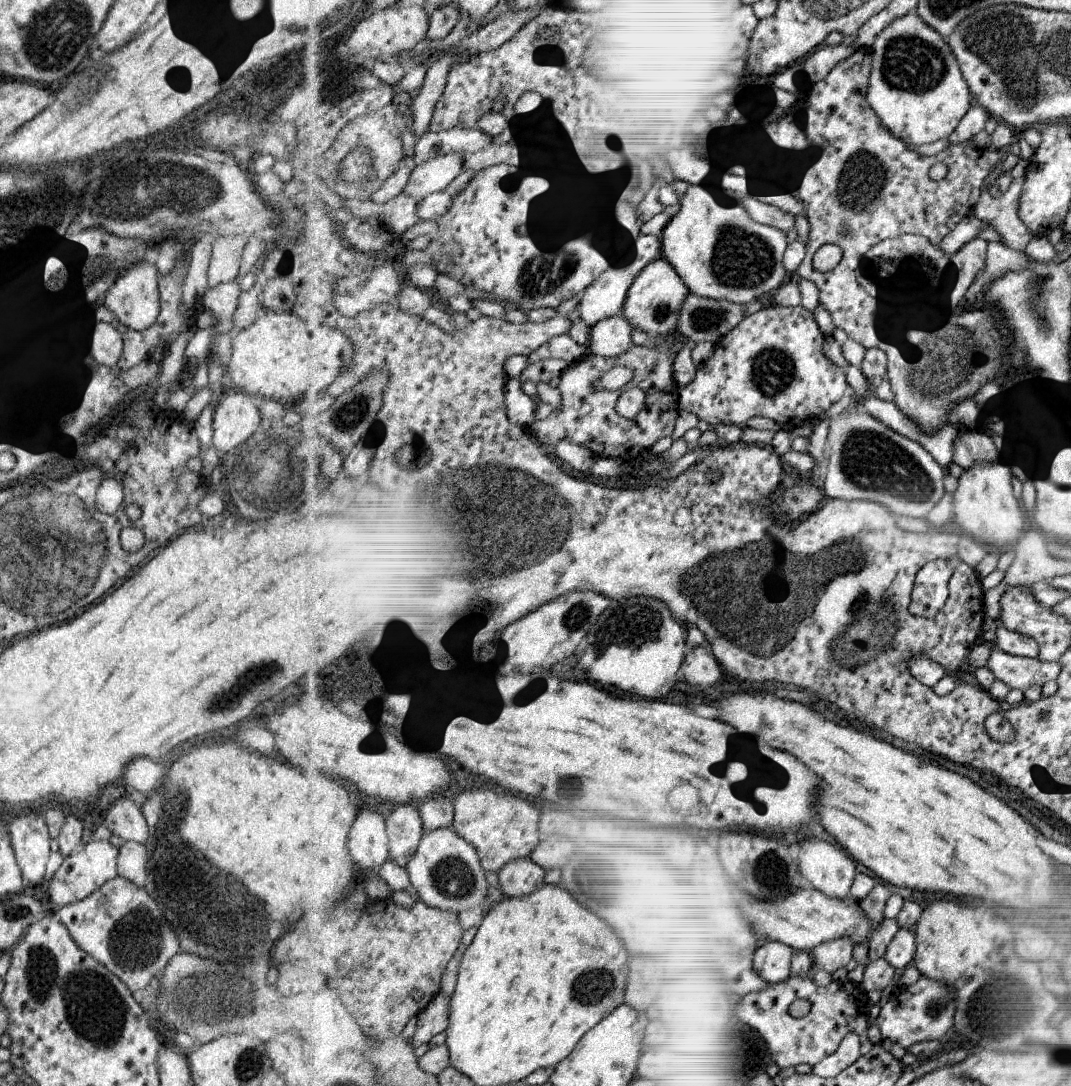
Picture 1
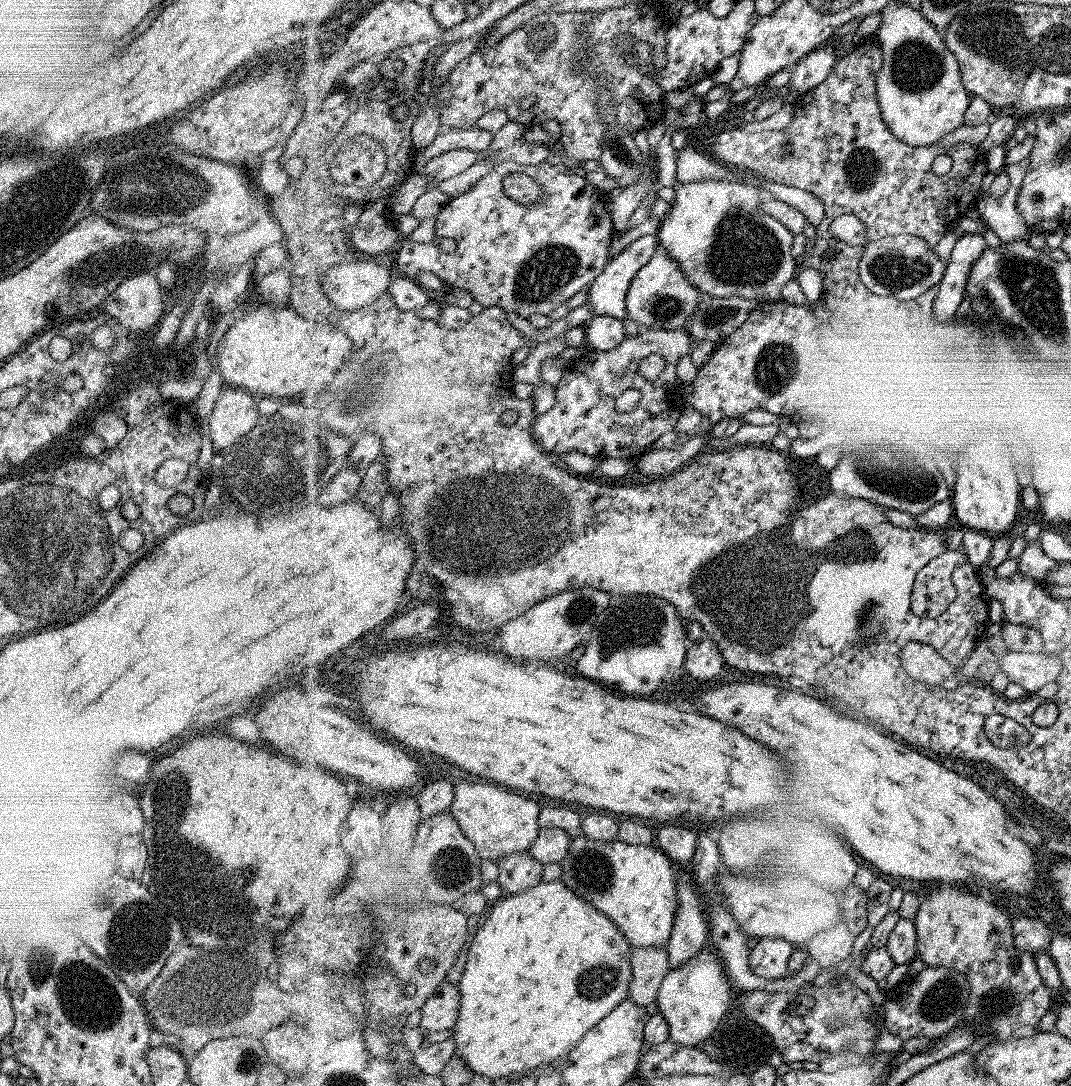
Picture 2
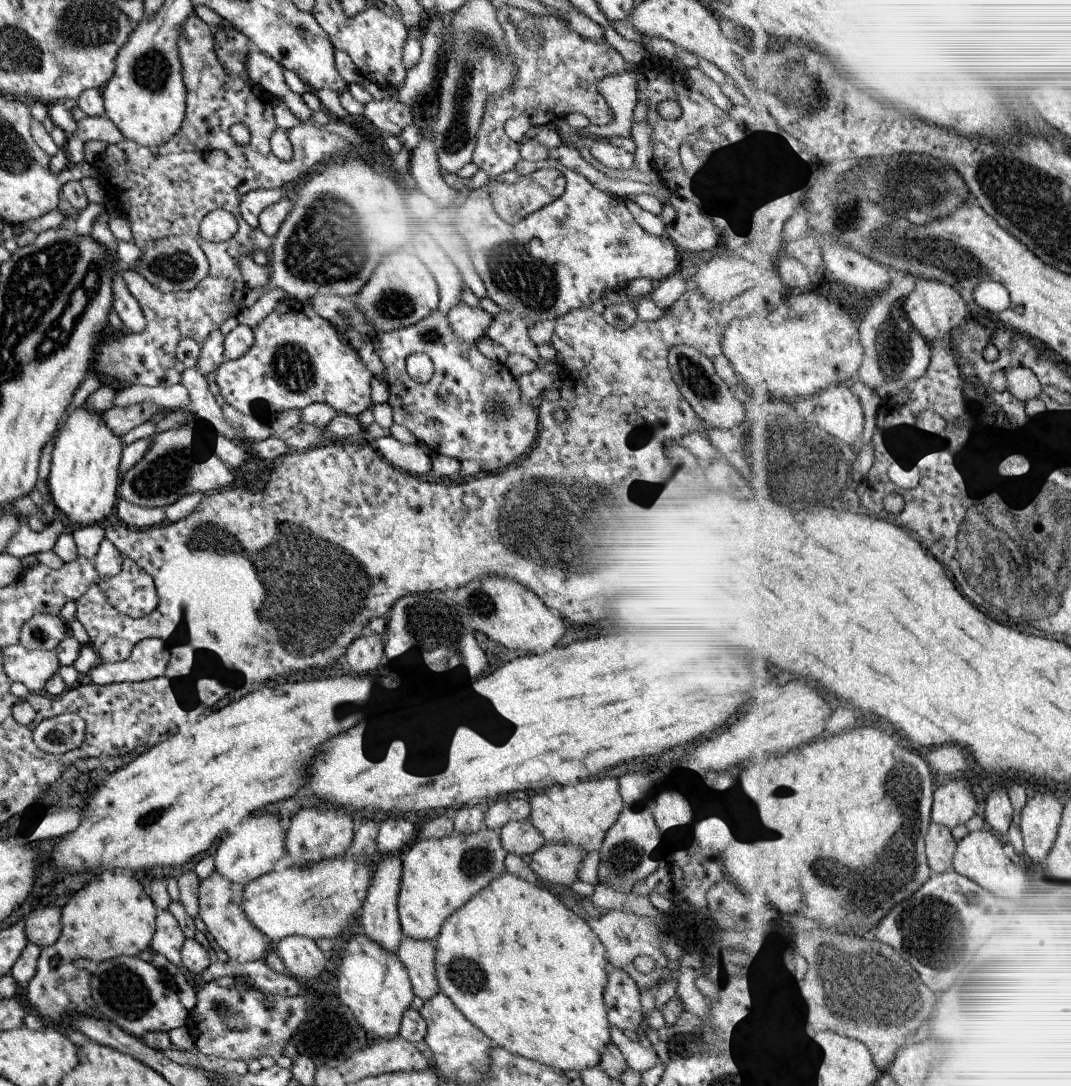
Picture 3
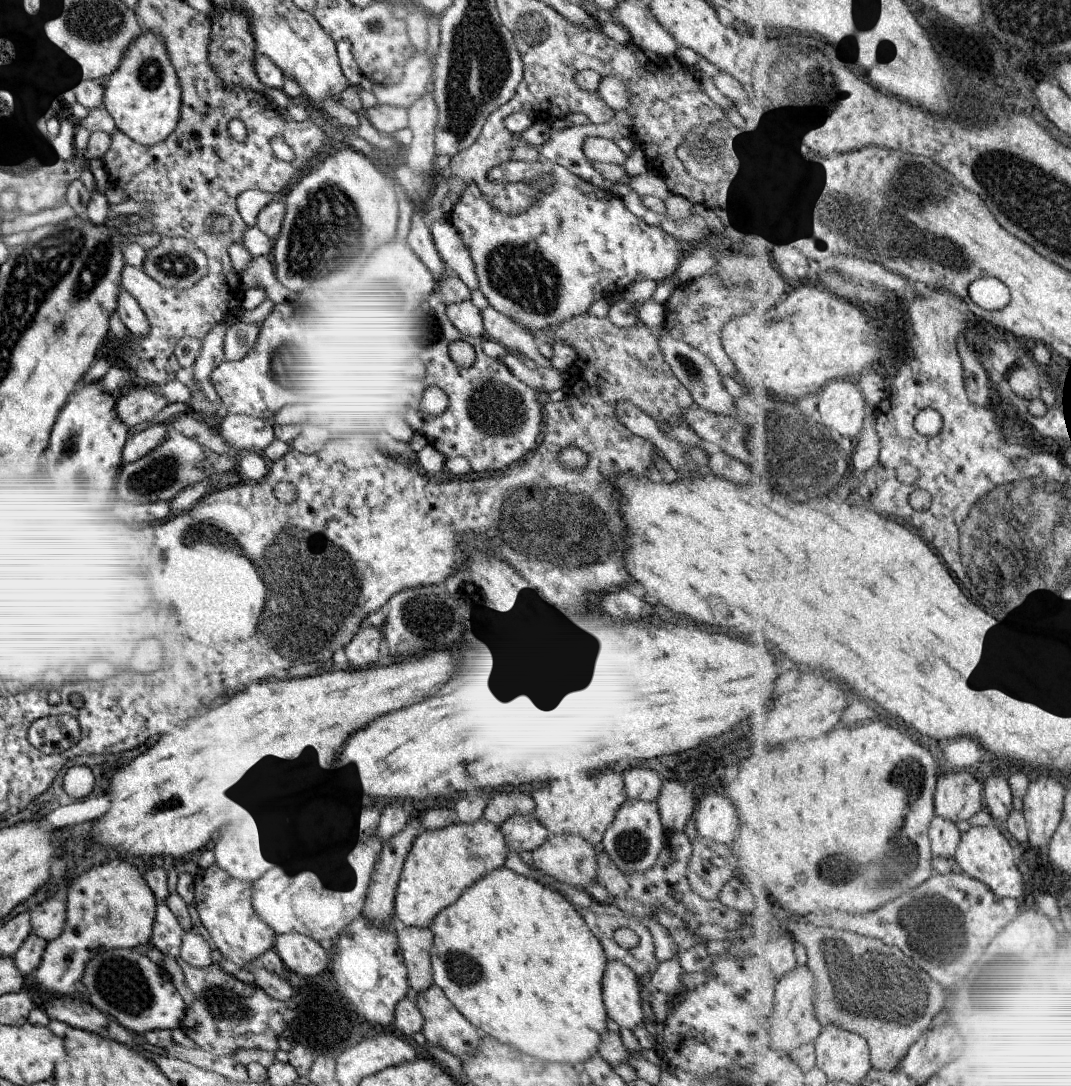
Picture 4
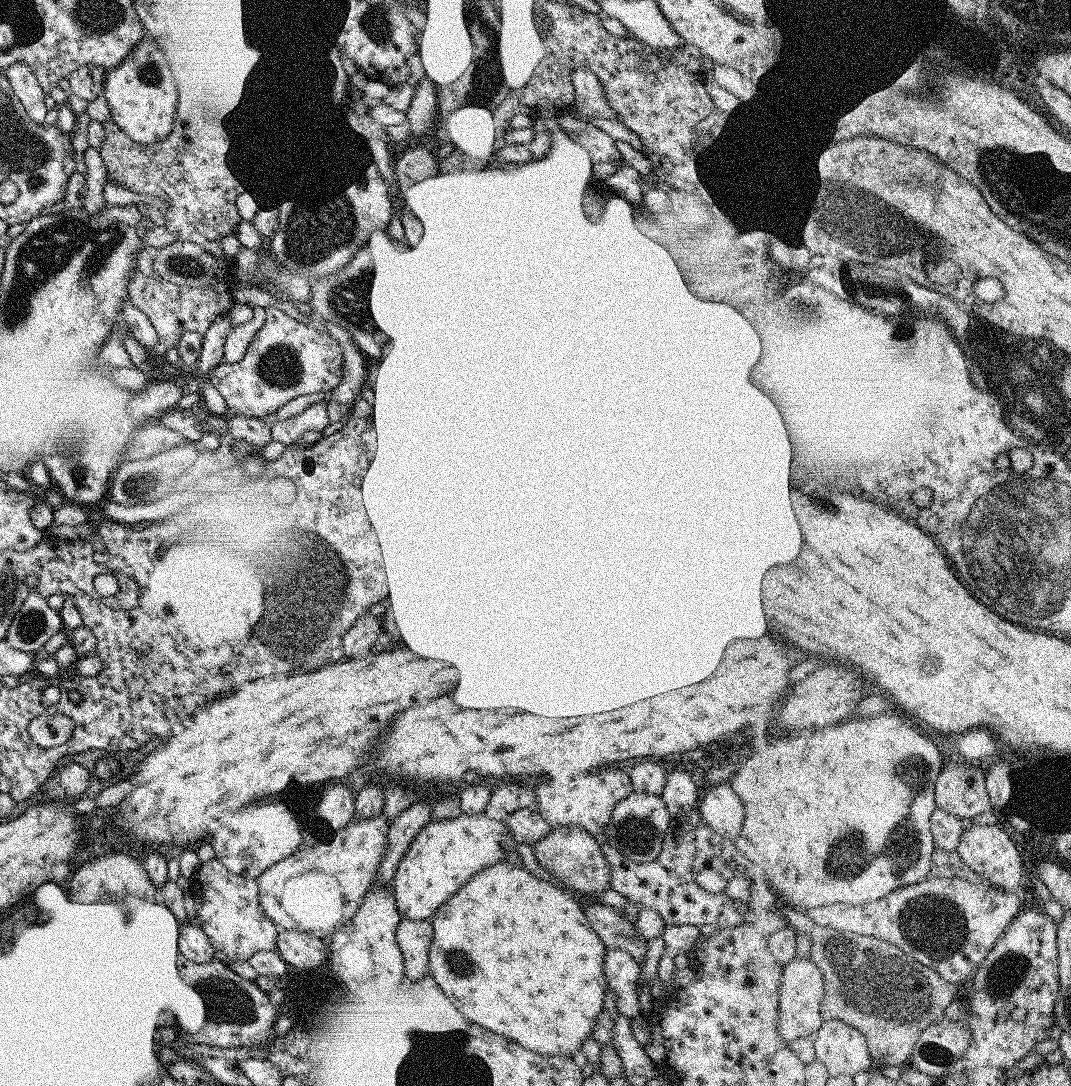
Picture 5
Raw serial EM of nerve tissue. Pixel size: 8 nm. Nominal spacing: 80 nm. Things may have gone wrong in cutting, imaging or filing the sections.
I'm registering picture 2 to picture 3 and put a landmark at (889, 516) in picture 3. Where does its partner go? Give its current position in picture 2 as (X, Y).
(181, 516)

